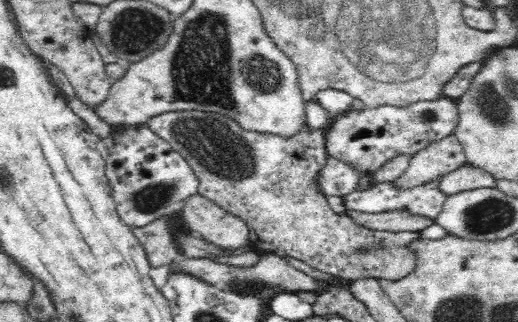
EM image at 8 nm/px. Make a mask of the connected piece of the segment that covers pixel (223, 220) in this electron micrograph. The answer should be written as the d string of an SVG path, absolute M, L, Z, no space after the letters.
M199 193L186 199L180 213L188 233L220 248L241 250L249 241L247 223L243 219L224 211Z

